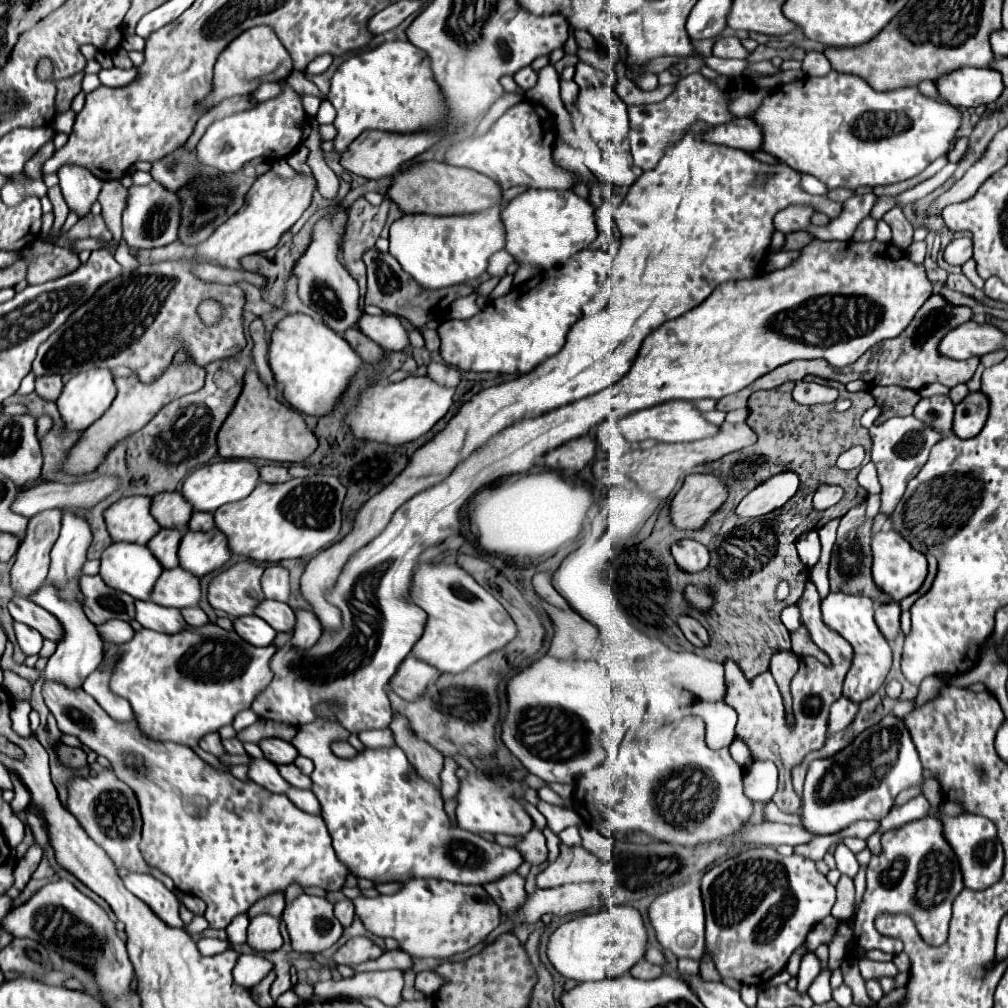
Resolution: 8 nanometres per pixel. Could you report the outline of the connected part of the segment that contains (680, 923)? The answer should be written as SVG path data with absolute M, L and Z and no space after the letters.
M686 882L682 886L670 888L666 894L660 894L650 904L650 922L656 930L658 942L676 954L678 958L690 958L696 962L704 960L704 904L700 882Z

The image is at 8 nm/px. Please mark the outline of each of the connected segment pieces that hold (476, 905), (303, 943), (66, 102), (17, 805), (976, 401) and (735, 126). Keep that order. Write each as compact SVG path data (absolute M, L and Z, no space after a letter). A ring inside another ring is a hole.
M416 878L406 882L404 888L392 896L360 896L354 900L354 906L356 916L372 934L398 940L404 952L422 958L450 958L482 942L500 924L500 908L484 896L486 890L482 886Z
M300 894L282 912L292 946L296 952L318 954L330 948L342 936L342 924L336 920L328 898Z
M80 72L80 74L68 76L68 78L56 82L56 86L58 86L58 94L56 94L56 112L64 112L64 110L70 108L70 102L72 102L74 96L82 90L82 88L80 88L82 76L84 76L84 74Z
M10 772L10 778L12 778L12 784L14 784L14 794L16 794L14 800L10 802L10 806L18 814L18 812L22 812L28 806L28 802L30 802L30 790L20 782L20 778L18 778L16 772Z
M970 392L960 404L956 404L954 414L954 428L952 432L960 438L972 438L976 436L990 412L990 400L984 396L984 392Z
M738 118L726 126L716 126L704 138L716 144L726 144L742 150L762 150L764 144L764 132L754 118Z

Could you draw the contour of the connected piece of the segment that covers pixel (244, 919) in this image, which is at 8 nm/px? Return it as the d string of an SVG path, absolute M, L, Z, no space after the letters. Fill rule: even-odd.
M244 912L242 916L236 916L236 918L230 922L230 926L226 928L228 940L230 940L232 944L242 944L242 942L246 942L246 928L248 928L248 914Z

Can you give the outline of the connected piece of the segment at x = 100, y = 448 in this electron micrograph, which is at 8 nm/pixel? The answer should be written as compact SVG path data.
M170 364L168 370L164 372L164 376L160 376L156 382L152 384L142 384L136 376L130 378L118 378L116 386L118 386L118 394L112 402L112 406L104 412L104 416L100 416L90 428L84 430L80 442L70 450L70 456L66 460L66 472L74 472L74 474L86 474L92 472L104 458L104 454L122 438L138 432L142 426L146 426L150 422L150 418L168 402L184 396L184 394L192 394L196 390L200 390L204 386L204 378L206 378L206 370L196 366L196 364Z

